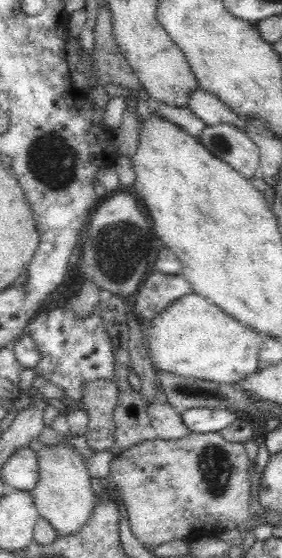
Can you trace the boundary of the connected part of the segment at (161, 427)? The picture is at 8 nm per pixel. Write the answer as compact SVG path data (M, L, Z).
M156 400L151 406L146 407L146 411L157 438L181 439L189 435L189 428L181 419L181 411L173 408L171 404L162 405Z

